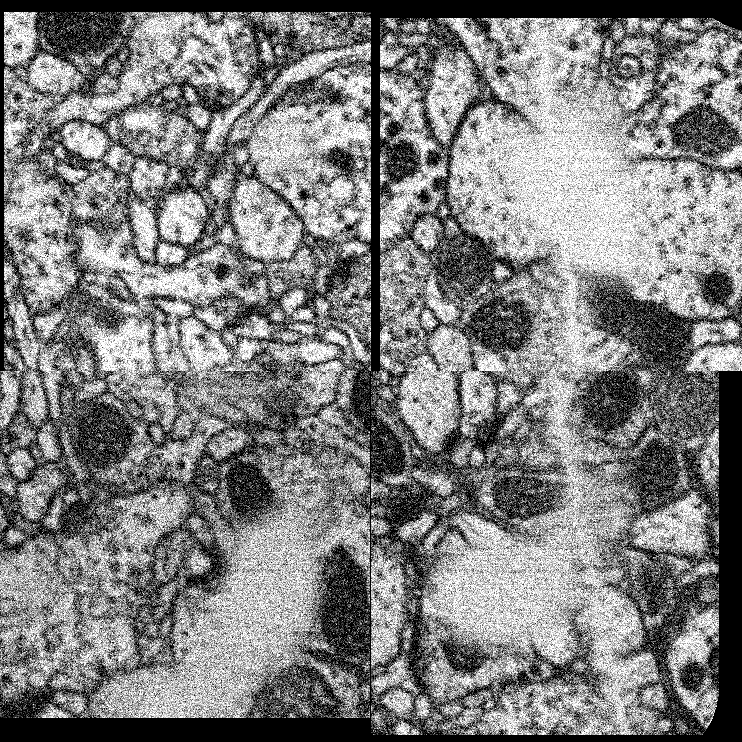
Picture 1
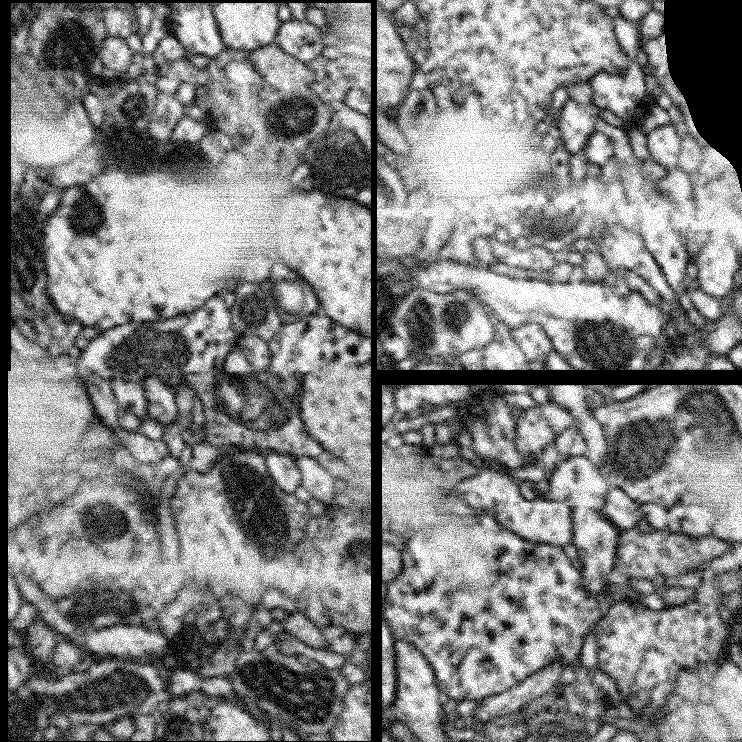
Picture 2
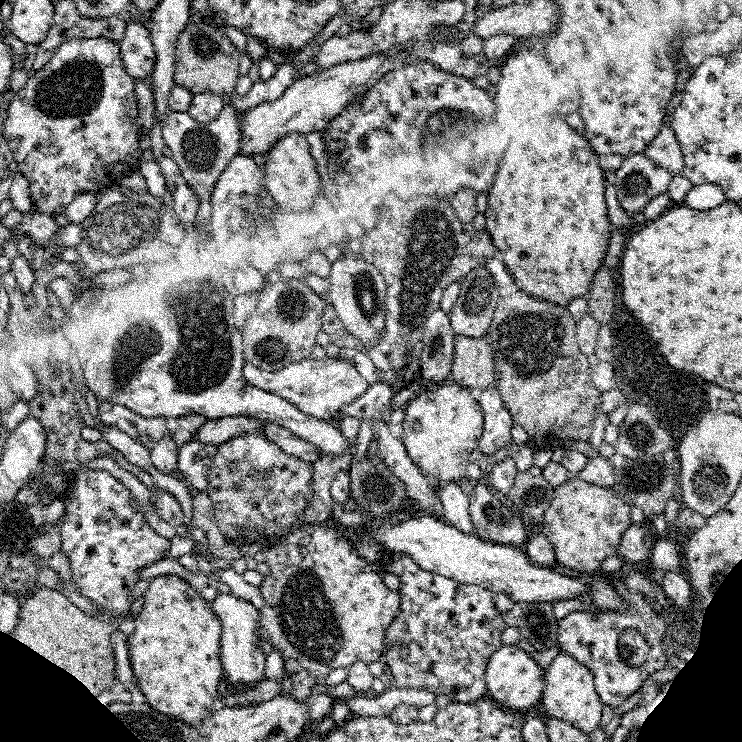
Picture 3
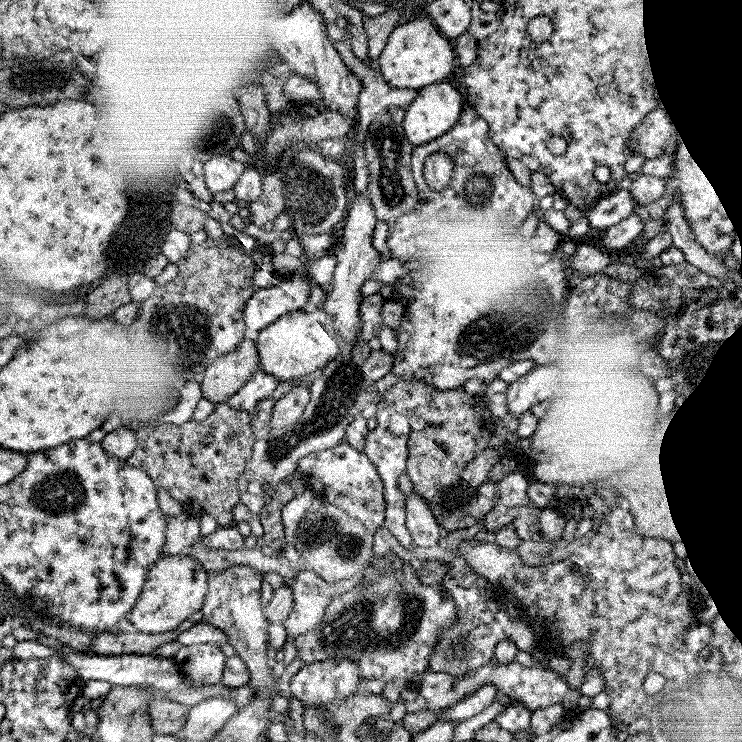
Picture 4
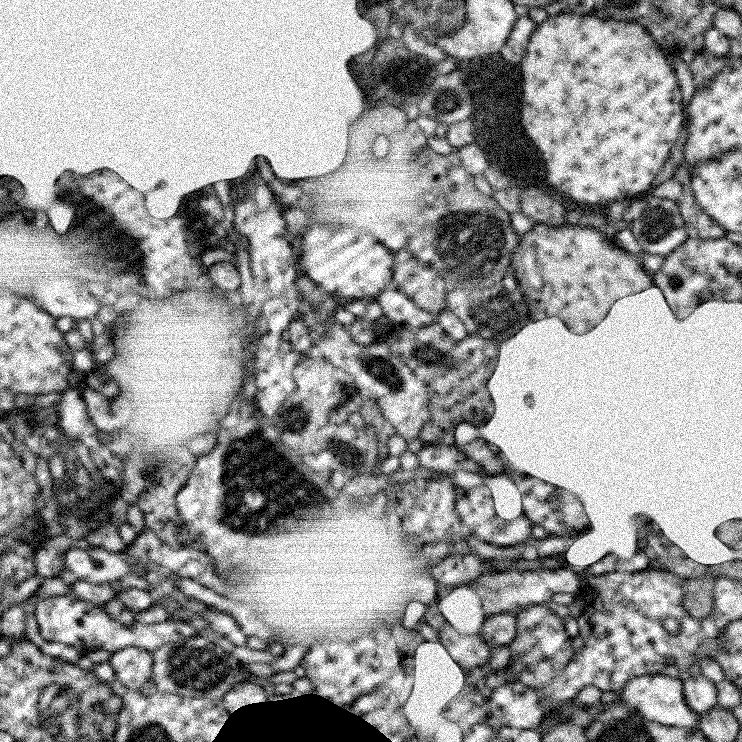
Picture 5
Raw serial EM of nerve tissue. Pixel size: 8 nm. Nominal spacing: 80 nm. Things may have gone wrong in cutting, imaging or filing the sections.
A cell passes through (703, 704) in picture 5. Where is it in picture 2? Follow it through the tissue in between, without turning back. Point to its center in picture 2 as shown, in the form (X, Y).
(711, 724)

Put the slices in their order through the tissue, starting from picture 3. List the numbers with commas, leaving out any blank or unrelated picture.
3, 5, 4, 1, 2

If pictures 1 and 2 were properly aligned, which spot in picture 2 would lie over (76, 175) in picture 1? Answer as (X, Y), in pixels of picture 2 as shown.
(686, 484)

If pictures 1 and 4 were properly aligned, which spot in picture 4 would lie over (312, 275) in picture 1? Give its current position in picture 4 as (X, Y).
(203, 530)

